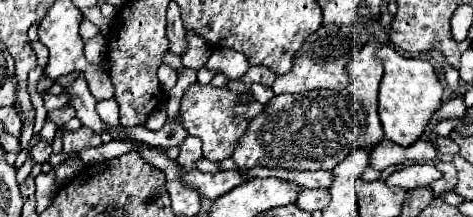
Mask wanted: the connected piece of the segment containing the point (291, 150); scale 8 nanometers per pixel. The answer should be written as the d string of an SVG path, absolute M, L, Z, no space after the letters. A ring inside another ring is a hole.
M373 40L361 48L347 64L349 86L341 92L311 90L307 94L275 96L267 108L255 116L247 134L237 142L233 160L239 168L281 166L287 170L333 170L357 146L375 146L383 138L383 126L377 116L377 90L383 76L383 64L375 52L381 42ZM355 118L355 128L353 128Z

